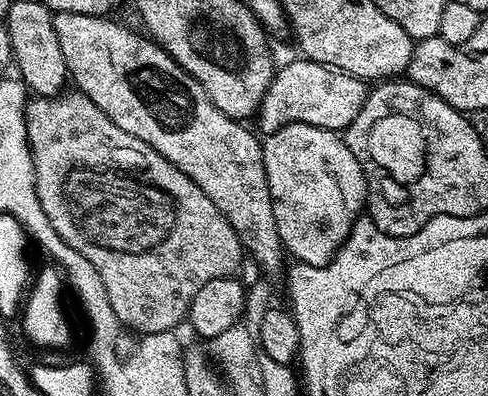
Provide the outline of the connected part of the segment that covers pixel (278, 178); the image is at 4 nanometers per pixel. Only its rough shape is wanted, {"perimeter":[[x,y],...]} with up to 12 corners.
{"perimeter":[[335,130],[262,141],[283,250],[327,265],[364,213]]}

